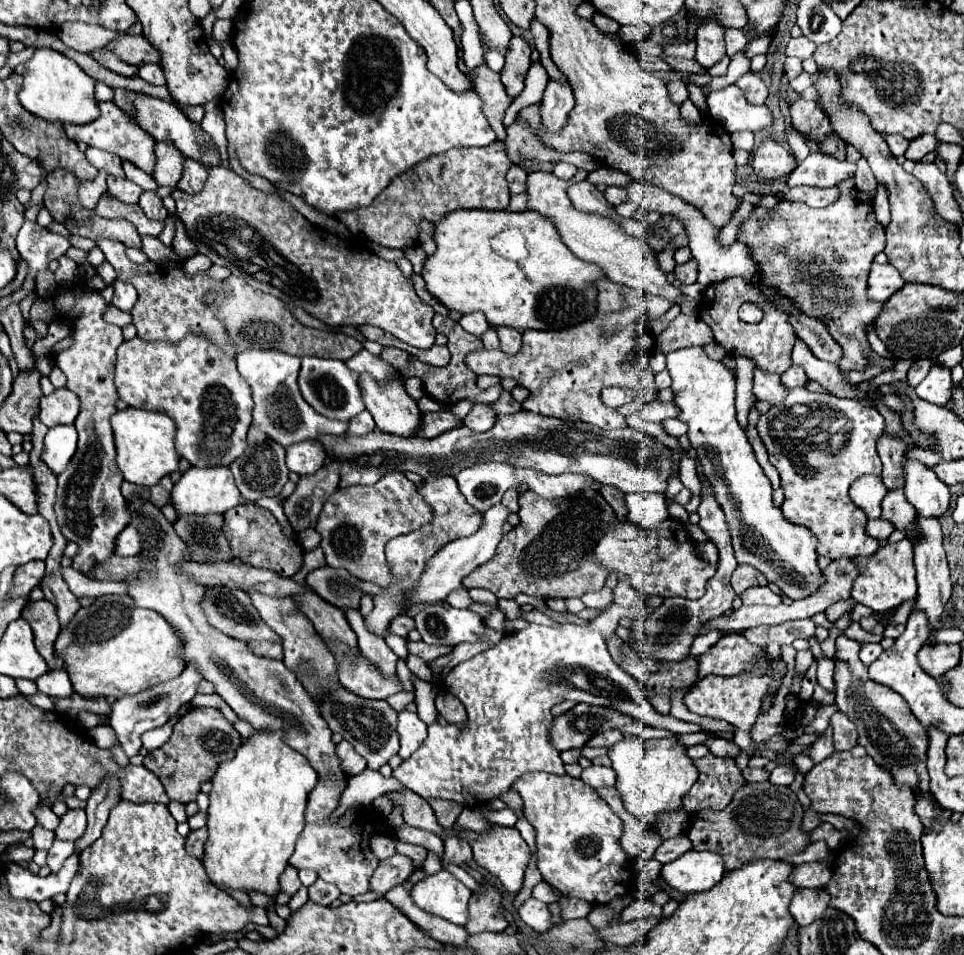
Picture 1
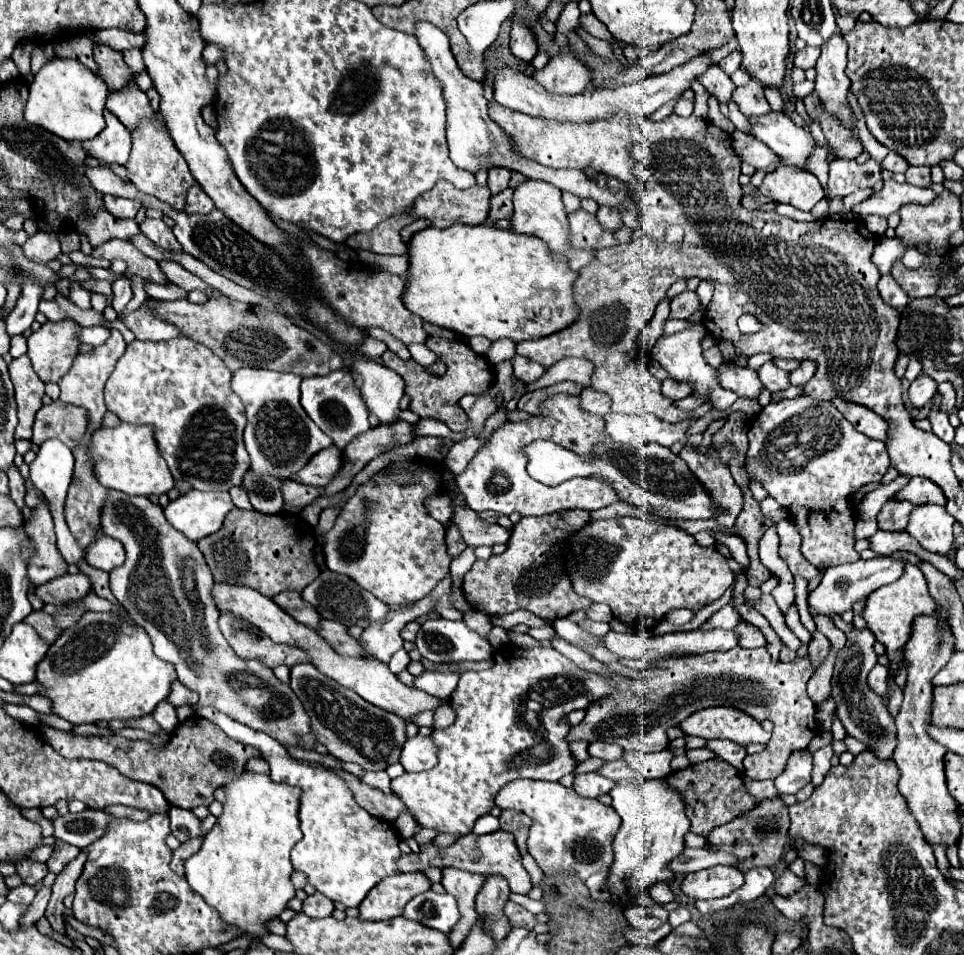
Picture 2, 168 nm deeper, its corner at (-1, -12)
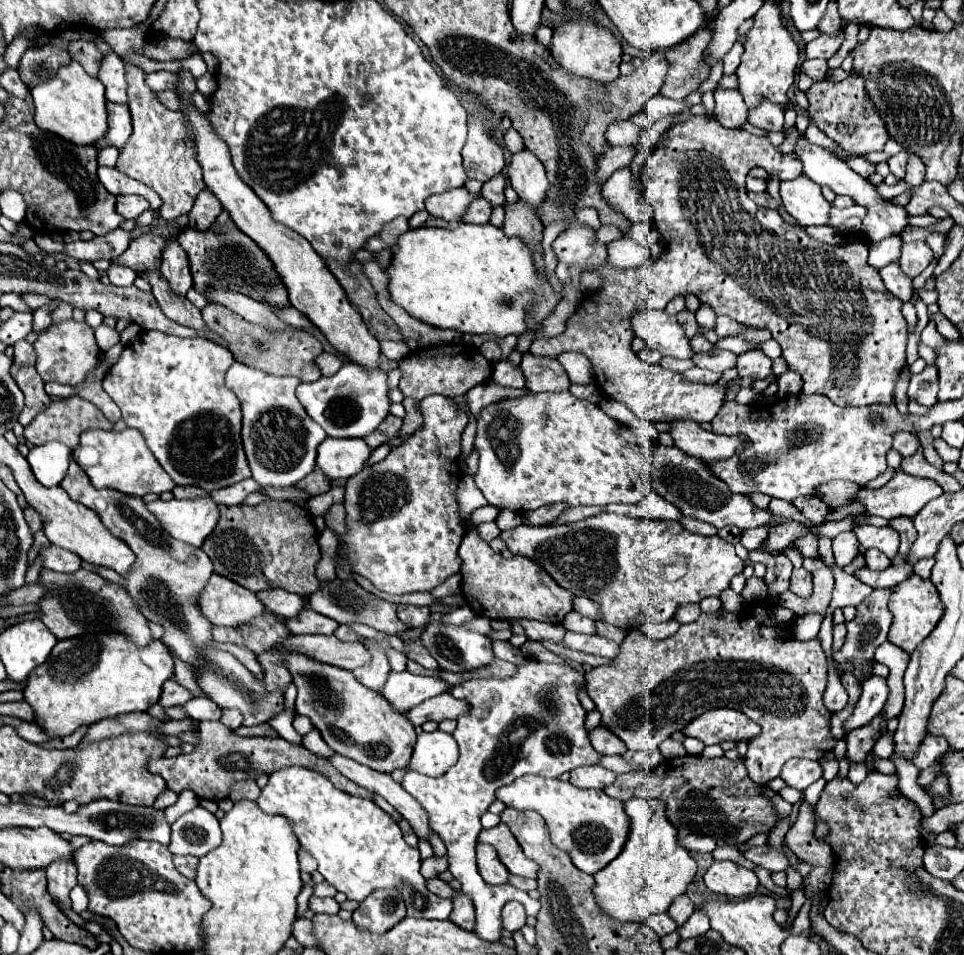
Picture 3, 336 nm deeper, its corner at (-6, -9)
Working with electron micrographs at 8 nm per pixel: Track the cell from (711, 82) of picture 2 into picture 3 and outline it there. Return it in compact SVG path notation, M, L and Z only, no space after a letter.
M717 90L715 92L715 120L723 124L725 128L741 128L741 124L747 120L747 106L743 102L743 96L739 90Z

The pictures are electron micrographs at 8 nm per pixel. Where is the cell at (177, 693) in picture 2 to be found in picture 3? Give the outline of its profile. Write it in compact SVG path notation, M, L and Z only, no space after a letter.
M167 680L159 704L165 706L165 708L169 708L169 706L185 704L185 702L189 702L191 698L193 698L193 692L189 694L189 690L187 690L185 686L179 686L179 682L175 682L175 680Z

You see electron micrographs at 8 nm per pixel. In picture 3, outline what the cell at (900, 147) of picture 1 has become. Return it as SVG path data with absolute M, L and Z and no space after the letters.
M899 152L897 156L889 158L889 168L891 168L891 172L893 172L899 180L903 180L903 176L905 176L907 160L909 160L909 152Z

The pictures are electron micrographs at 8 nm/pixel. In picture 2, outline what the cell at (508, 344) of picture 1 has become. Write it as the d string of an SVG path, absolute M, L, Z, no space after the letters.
M520 355L514 357L514 375L526 385L536 383L544 375L544 371L546 371L546 367L540 367L540 363L536 363L536 361L530 361Z

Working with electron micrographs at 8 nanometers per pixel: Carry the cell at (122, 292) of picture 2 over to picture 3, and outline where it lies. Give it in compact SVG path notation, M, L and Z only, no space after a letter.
M115 264L109 266L107 274L109 274L111 284L115 284L115 286L131 286L135 282L135 278L137 278L137 274L131 268L127 268L127 266L115 266Z

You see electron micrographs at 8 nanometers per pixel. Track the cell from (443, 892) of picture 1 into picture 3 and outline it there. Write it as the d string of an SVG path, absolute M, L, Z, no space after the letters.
M289 766L273 772L269 776L267 786L261 790L261 796L257 798L257 804L263 812L269 814L283 814L289 820L293 820L293 832L297 834L299 844L317 860L319 872L323 878L337 888L337 892L343 892L349 900L365 900L373 890L380 888L399 888L407 906L407 916L413 918L431 918L431 920L447 920L453 904L451 900L445 900L425 888L425 878L420 873L421 857L417 848L411 848L399 830L399 826L391 820L389 814L385 814L375 802L363 800L357 796L349 796L347 792L337 790L329 778L323 774L317 774L315 770L301 768L301 766Z

